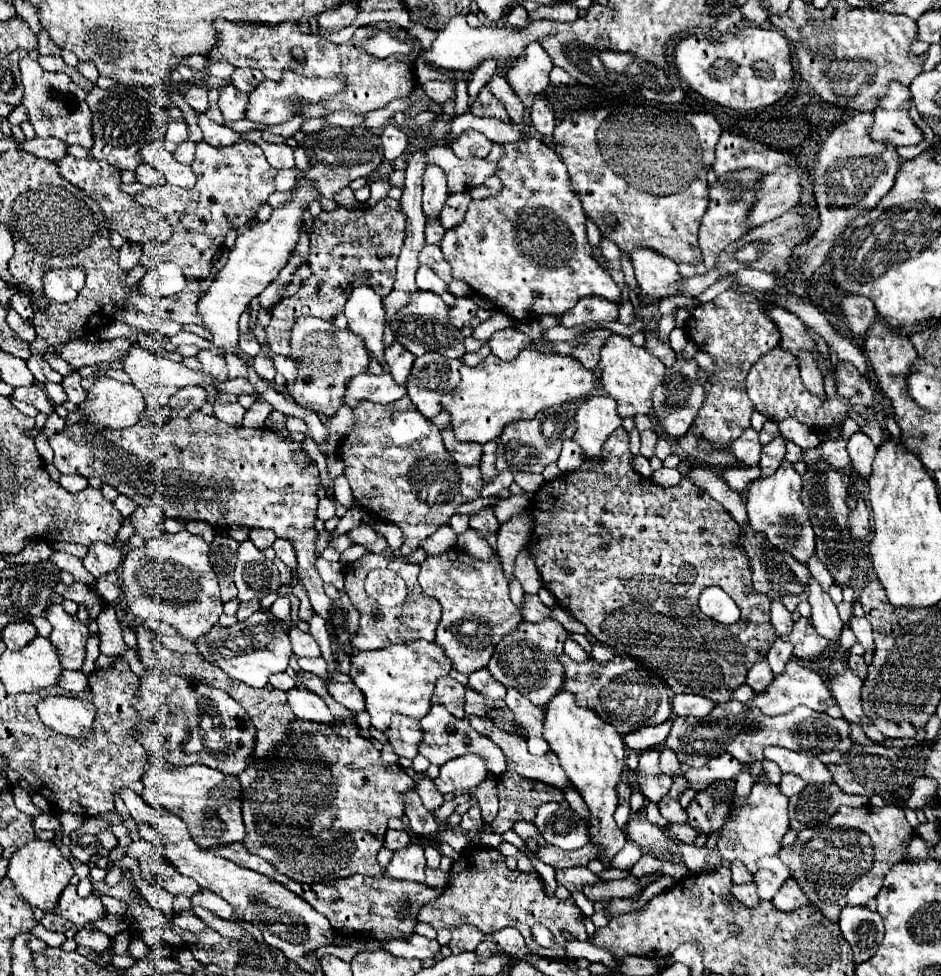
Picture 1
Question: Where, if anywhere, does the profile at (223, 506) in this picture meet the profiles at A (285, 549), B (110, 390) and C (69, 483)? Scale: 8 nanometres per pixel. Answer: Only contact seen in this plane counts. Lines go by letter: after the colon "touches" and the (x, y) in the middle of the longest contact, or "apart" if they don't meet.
A: touches (292, 547)
B: touches (118, 428)
C: touches (76, 474)

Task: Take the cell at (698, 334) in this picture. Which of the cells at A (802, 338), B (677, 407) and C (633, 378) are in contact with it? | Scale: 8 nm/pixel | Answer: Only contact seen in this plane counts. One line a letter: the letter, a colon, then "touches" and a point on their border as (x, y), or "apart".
A: touches (773, 323)
B: touches (695, 417)
C: apart

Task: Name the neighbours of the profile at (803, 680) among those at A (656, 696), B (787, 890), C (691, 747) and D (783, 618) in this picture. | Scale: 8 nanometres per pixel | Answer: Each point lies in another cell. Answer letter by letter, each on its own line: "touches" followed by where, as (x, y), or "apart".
A: apart
B: apart
C: touches (786, 712)
D: apart

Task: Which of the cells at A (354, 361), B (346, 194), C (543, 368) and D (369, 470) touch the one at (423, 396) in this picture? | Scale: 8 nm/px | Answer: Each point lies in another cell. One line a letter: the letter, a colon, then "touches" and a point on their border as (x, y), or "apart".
A: apart
B: apart
C: touches (452, 388)
D: touches (417, 408)

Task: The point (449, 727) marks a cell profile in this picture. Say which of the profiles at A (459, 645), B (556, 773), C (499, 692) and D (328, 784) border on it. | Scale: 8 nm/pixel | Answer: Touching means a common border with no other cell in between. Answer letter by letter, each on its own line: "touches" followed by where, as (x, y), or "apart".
A: apart
B: touches (488, 738)
C: apart
D: apart

